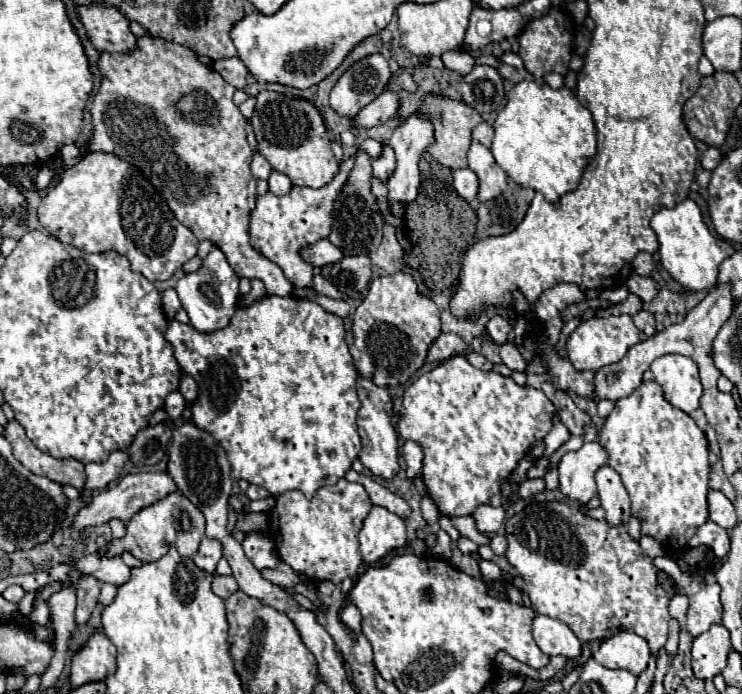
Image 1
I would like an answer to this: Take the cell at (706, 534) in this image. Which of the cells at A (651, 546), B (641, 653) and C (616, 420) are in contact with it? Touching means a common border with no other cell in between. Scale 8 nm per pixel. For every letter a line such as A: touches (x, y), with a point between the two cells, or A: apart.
A: apart
B: apart
C: touches (694, 533)

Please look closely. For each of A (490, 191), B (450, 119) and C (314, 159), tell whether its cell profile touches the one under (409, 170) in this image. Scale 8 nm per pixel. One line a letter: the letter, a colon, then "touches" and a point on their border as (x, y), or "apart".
A: apart
B: touches (433, 127)
C: apart

